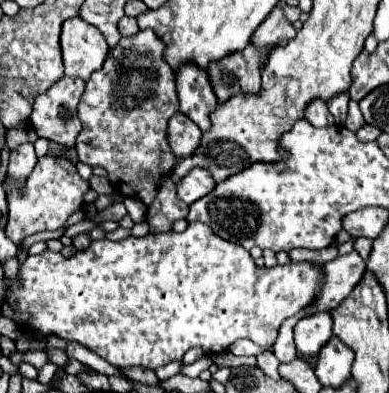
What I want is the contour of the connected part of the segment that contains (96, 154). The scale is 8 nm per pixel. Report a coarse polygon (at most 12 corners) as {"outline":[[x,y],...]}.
{"outline":[[122,38],[78,104],[80,162],[146,206],[178,158],[176,76]]}

